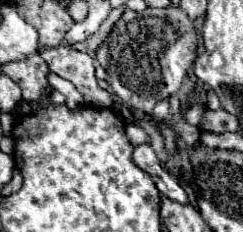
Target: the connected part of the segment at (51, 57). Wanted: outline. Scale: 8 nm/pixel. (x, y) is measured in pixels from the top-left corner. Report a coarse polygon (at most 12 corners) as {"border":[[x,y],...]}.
{"border":[[60,45],[40,51],[52,73],[74,83],[86,103],[106,101],[94,59]]}

